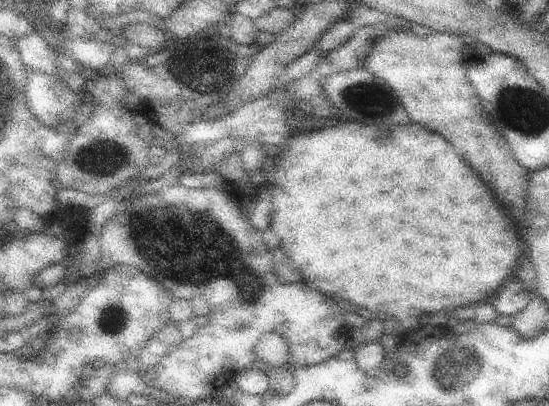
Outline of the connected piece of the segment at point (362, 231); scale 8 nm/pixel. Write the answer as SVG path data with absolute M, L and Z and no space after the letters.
M304 118L300 124L300 130L290 138L286 150L278 154L278 160L274 164L272 174L272 192L268 198L272 200L272 212L270 212L270 230L280 240L280 250L288 256L288 260L298 268L302 282L306 282L308 288L320 290L328 298L342 298L356 306L362 306L370 310L372 314L384 312L388 314L400 328L406 328L412 318L420 320L422 316L434 314L444 310L446 314L452 310L460 310L466 306L476 306L482 302L490 302L496 296L496 290L514 274L514 268L518 264L522 246L518 242L518 236L514 232L516 226L512 226L512 218L504 214L504 210L498 206L498 202L492 198L486 182L478 178L474 170L468 168L464 160L452 150L452 146L436 132L430 132L418 124L404 124L404 126L390 126L390 128L378 128L378 126L366 126L360 122L342 120L334 128L310 128L312 118Z

